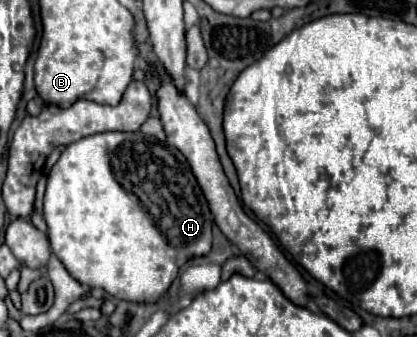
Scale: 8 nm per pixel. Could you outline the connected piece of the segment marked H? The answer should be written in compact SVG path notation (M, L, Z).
M134 131L134 133L98 133L98 135L82 137L82 139L74 141L74 143L70 143L60 153L56 165L48 173L48 185L46 185L46 193L44 193L44 209L42 209L42 213L44 213L44 221L48 225L48 239L50 239L52 251L64 263L68 273L76 281L80 281L82 285L104 289L112 297L124 299L124 301L152 303L152 301L164 297L170 283L176 279L178 269L188 259L198 257L198 255L206 255L210 251L210 247L212 247L212 221L214 221L214 217L212 217L212 213L208 209L208 203L206 203L194 175L192 175L192 169L190 169L188 161L172 145L168 145L168 143L160 145L156 139L152 139L150 135L140 133L140 131Z

